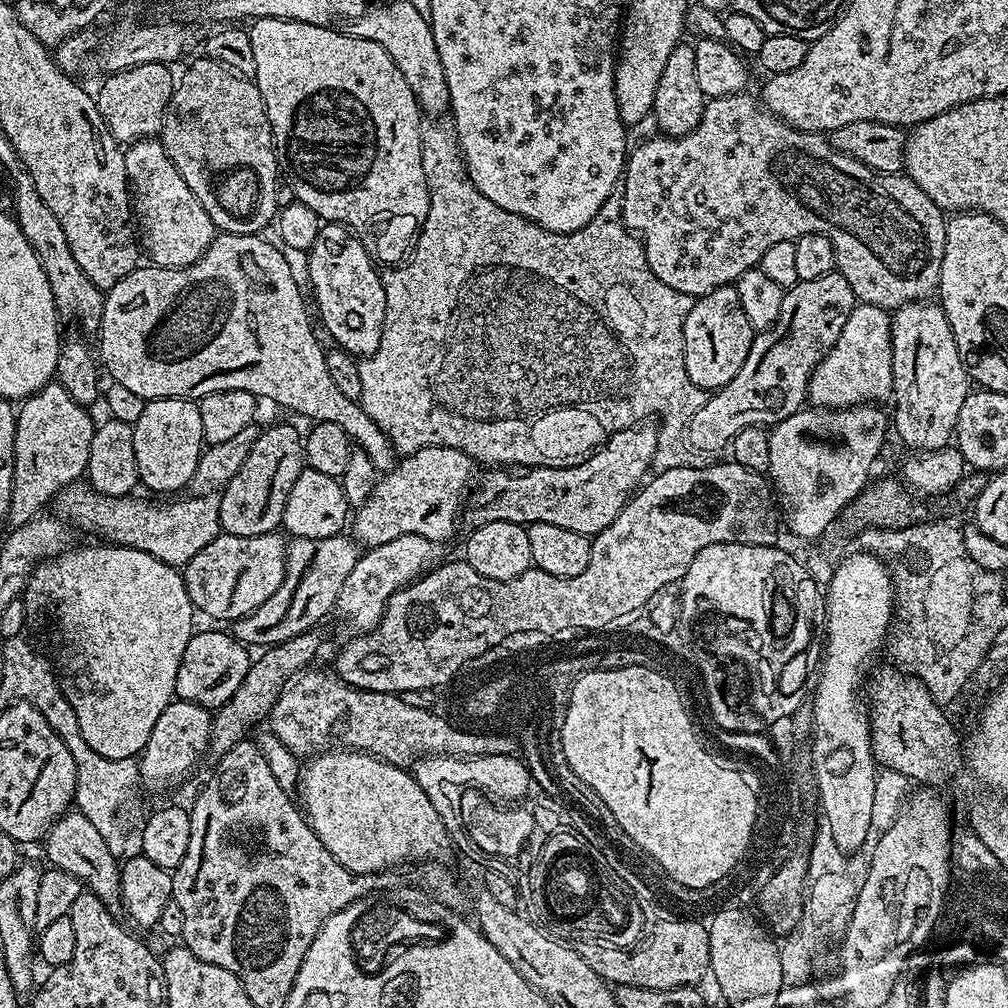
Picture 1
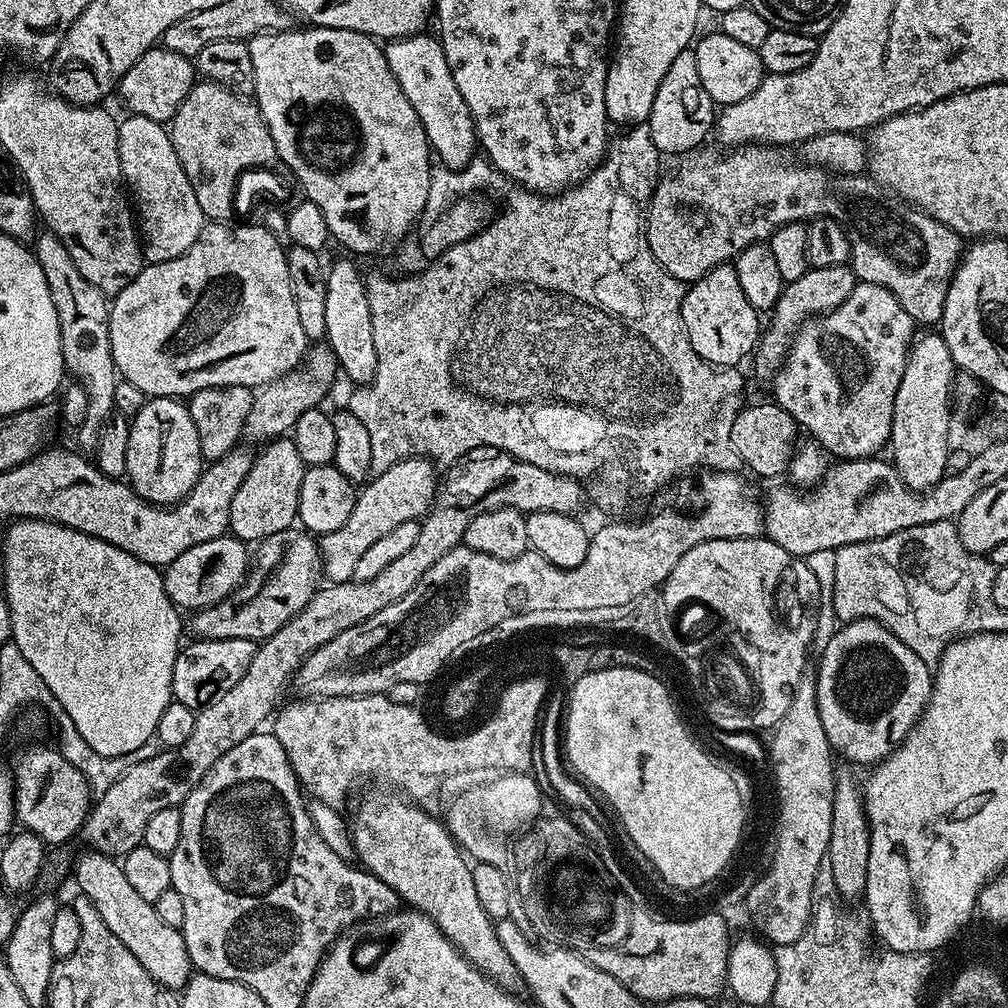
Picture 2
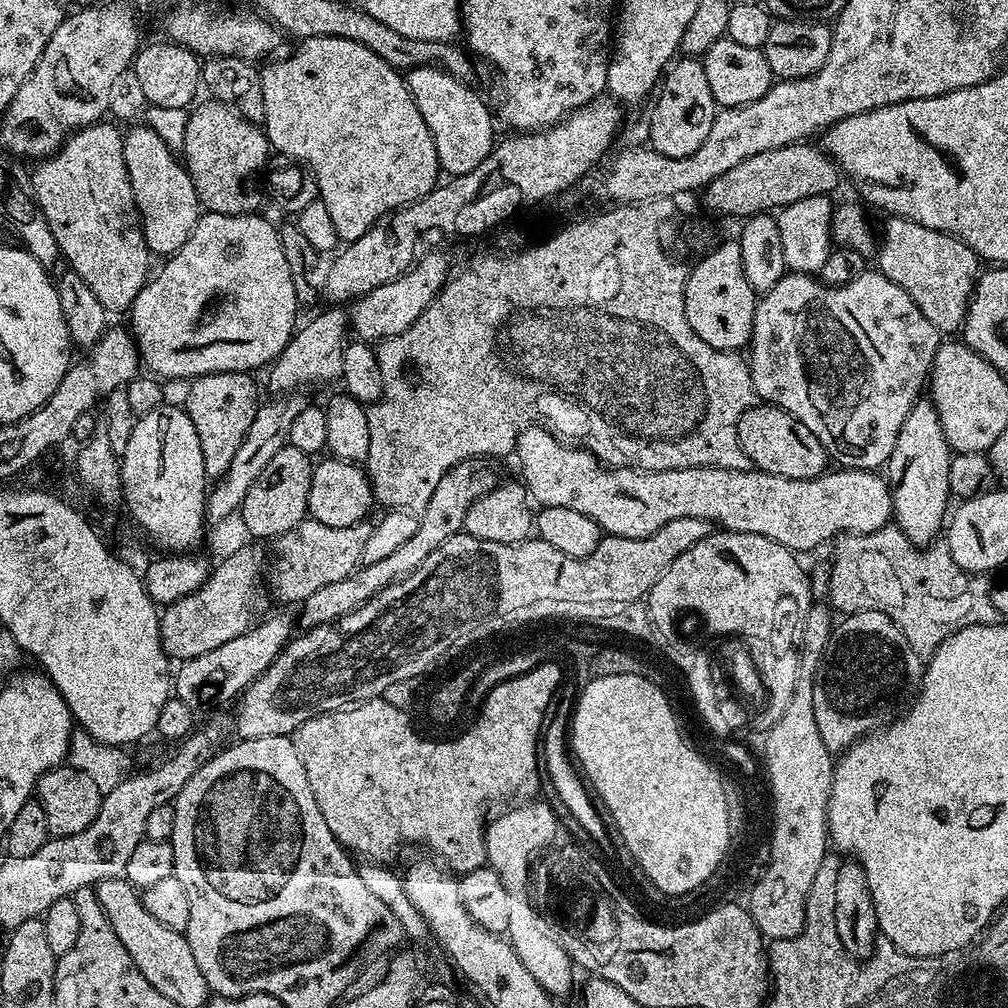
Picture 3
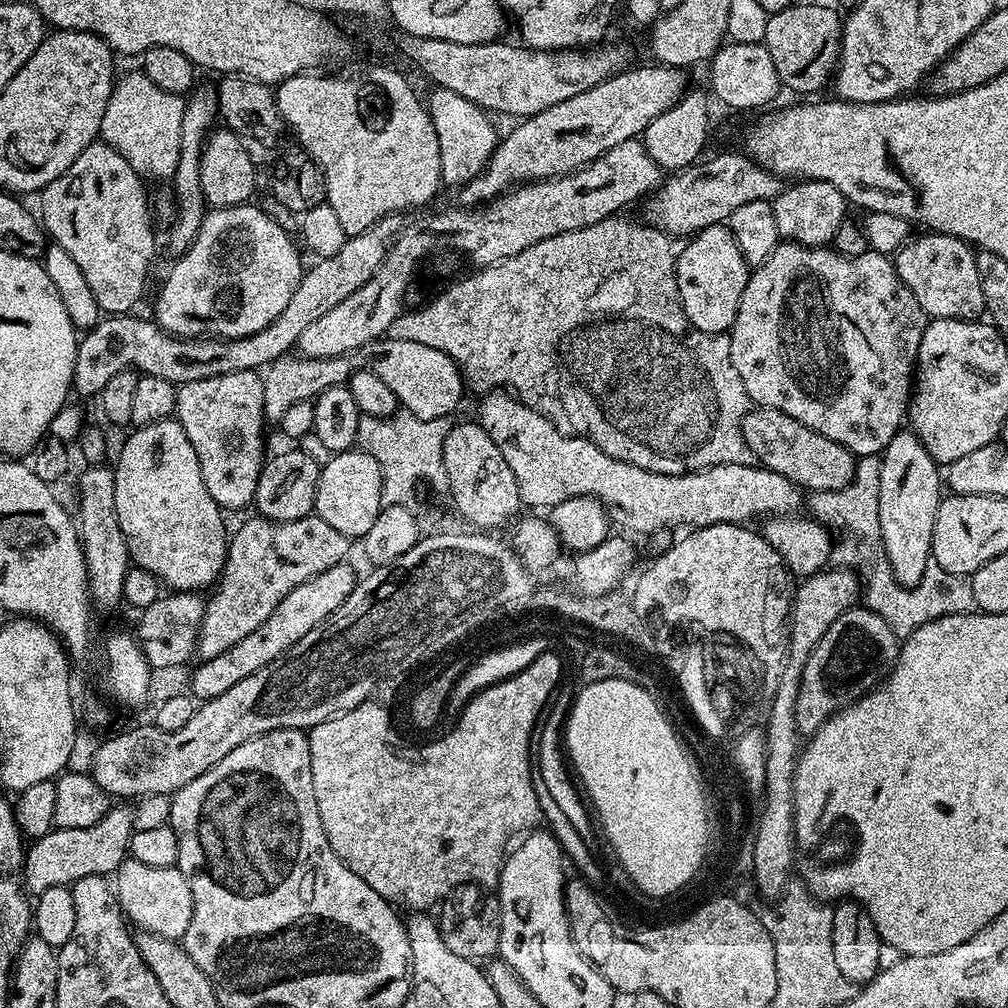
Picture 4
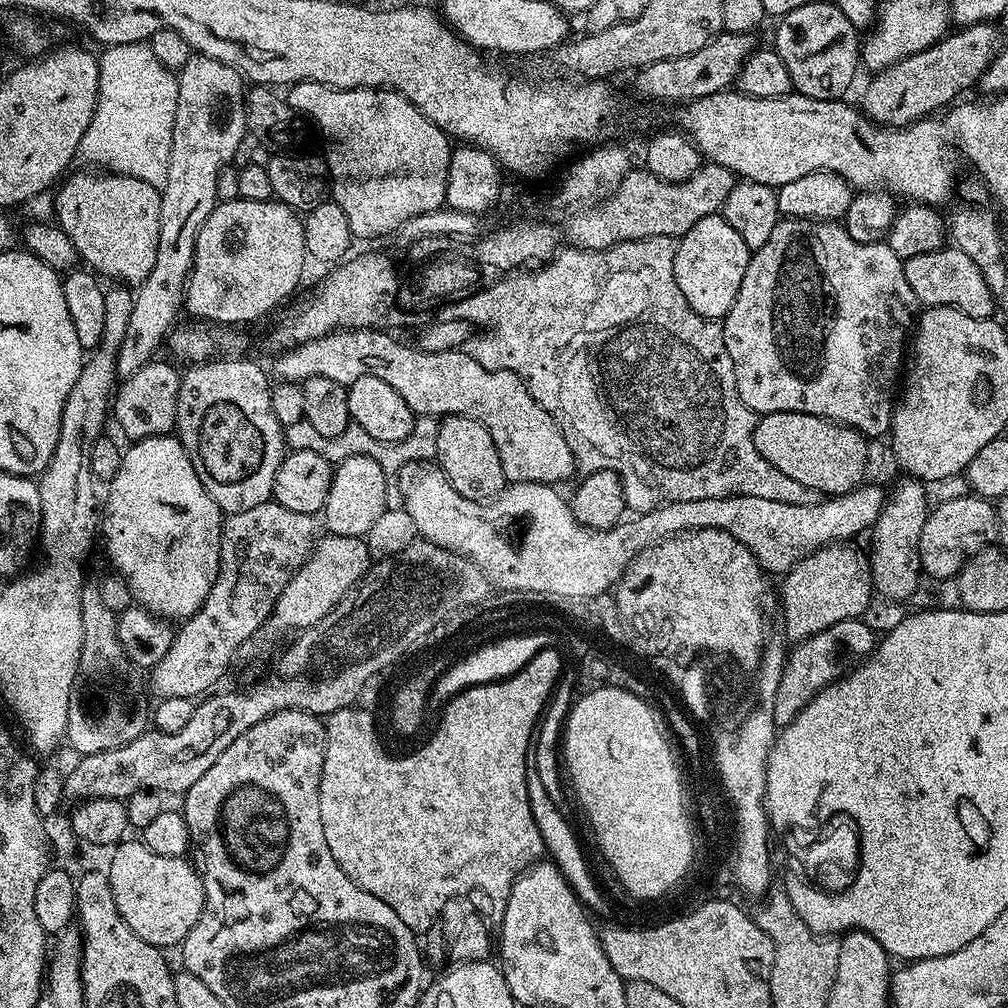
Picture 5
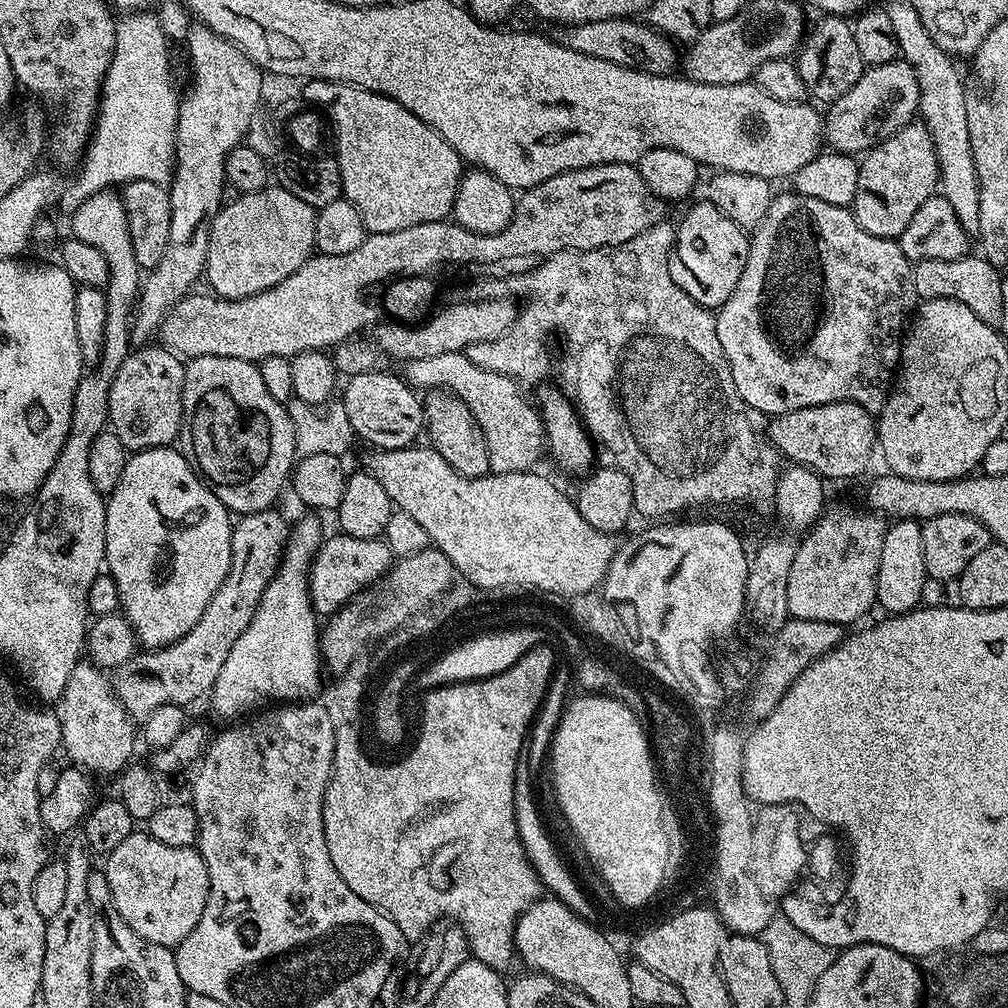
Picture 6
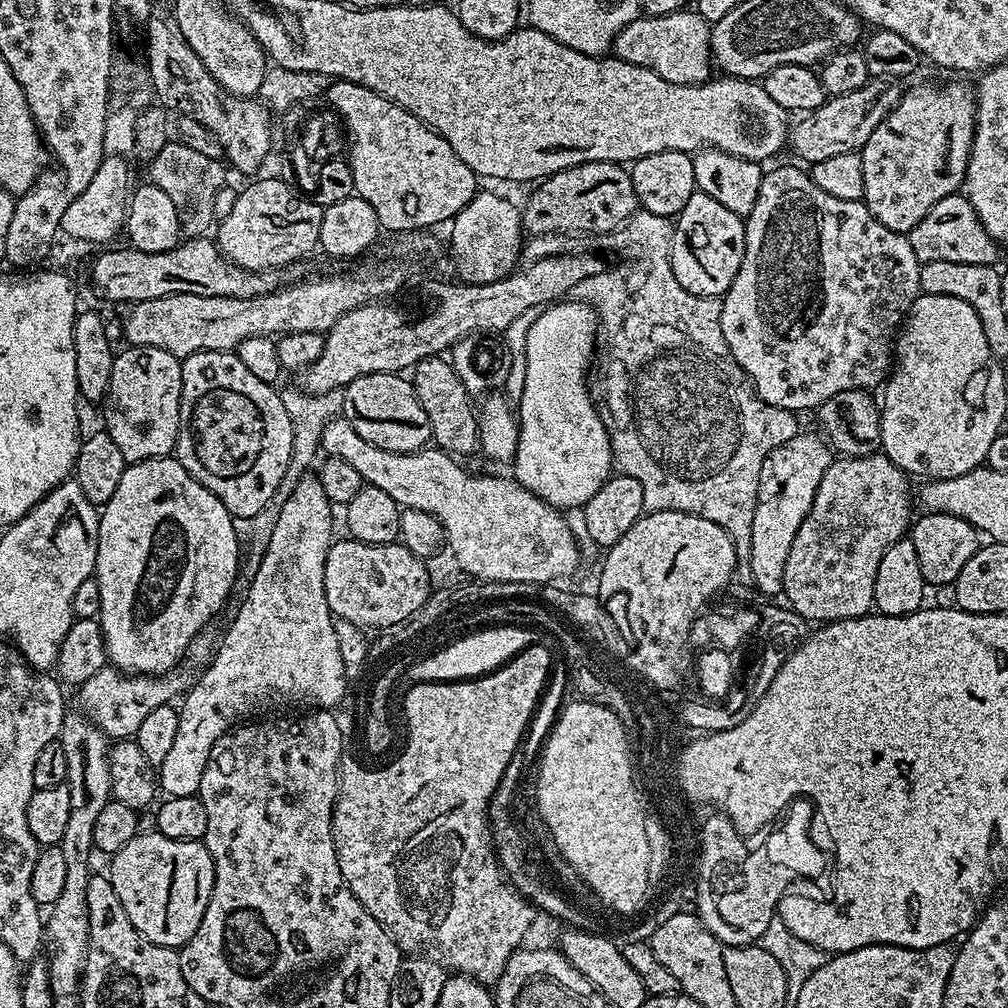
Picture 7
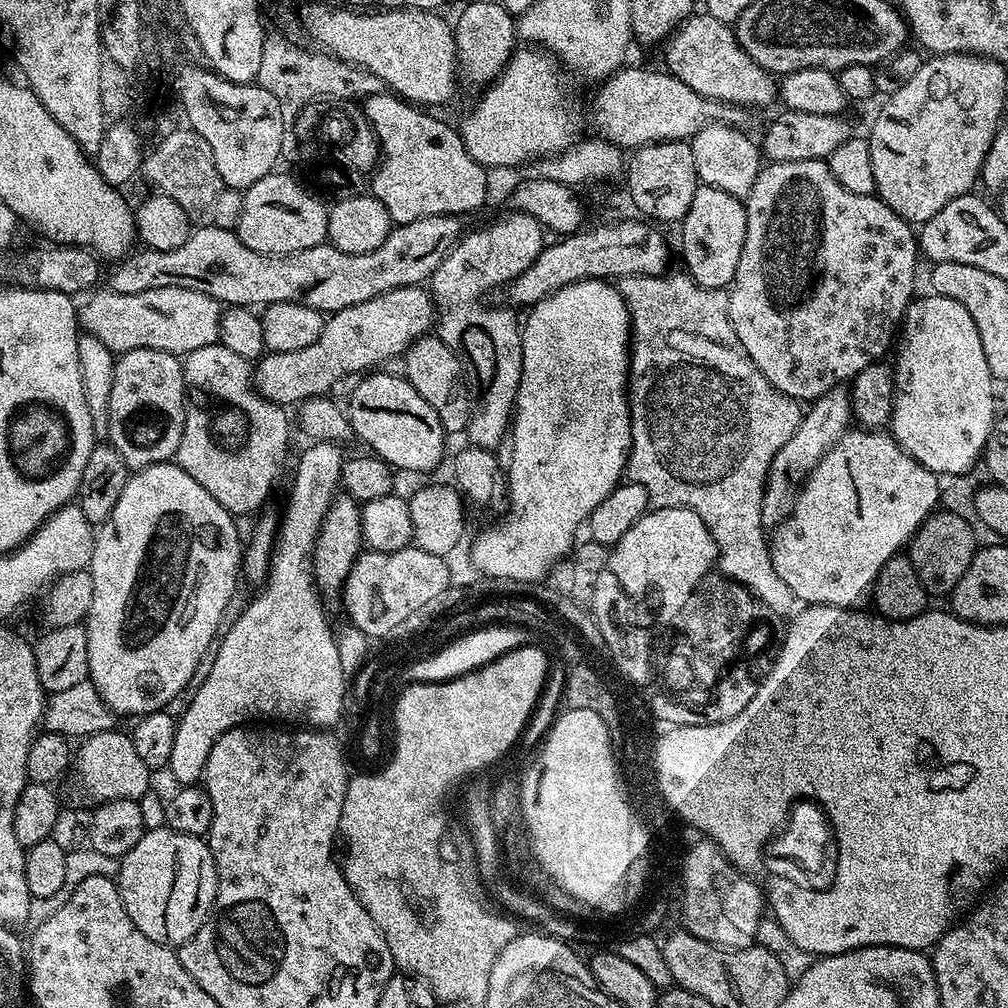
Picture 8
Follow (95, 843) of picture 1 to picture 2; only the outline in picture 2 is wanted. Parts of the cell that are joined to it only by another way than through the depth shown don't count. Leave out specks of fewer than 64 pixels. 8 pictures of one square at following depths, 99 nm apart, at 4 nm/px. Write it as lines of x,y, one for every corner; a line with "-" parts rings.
95,850
85,853
85,856
77,858
76,864
74,860
74,876
76,872
79,895
94,902
98,914
102,914
102,922
106,922
106,927
122,941
122,946
126,946
126,950
130,950
130,954
142,962
150,978
154,978
163,988
184,989
188,979
194,975
194,969
186,950
183,931
158,918
156,905
146,902
146,898
139,896
134,886
130,886
119,859

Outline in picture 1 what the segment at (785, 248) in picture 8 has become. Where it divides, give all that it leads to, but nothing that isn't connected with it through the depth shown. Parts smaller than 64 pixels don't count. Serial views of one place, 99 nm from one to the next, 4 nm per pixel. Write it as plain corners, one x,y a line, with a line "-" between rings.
857,303
846,318
838,342
812,372
807,403
814,408
849,408
852,404
884,402
892,396
892,316
889,309

